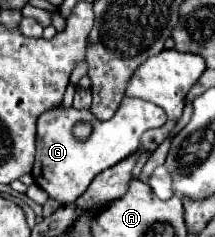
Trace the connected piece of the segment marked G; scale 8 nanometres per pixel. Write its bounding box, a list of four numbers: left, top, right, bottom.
[33,97,165,203]

